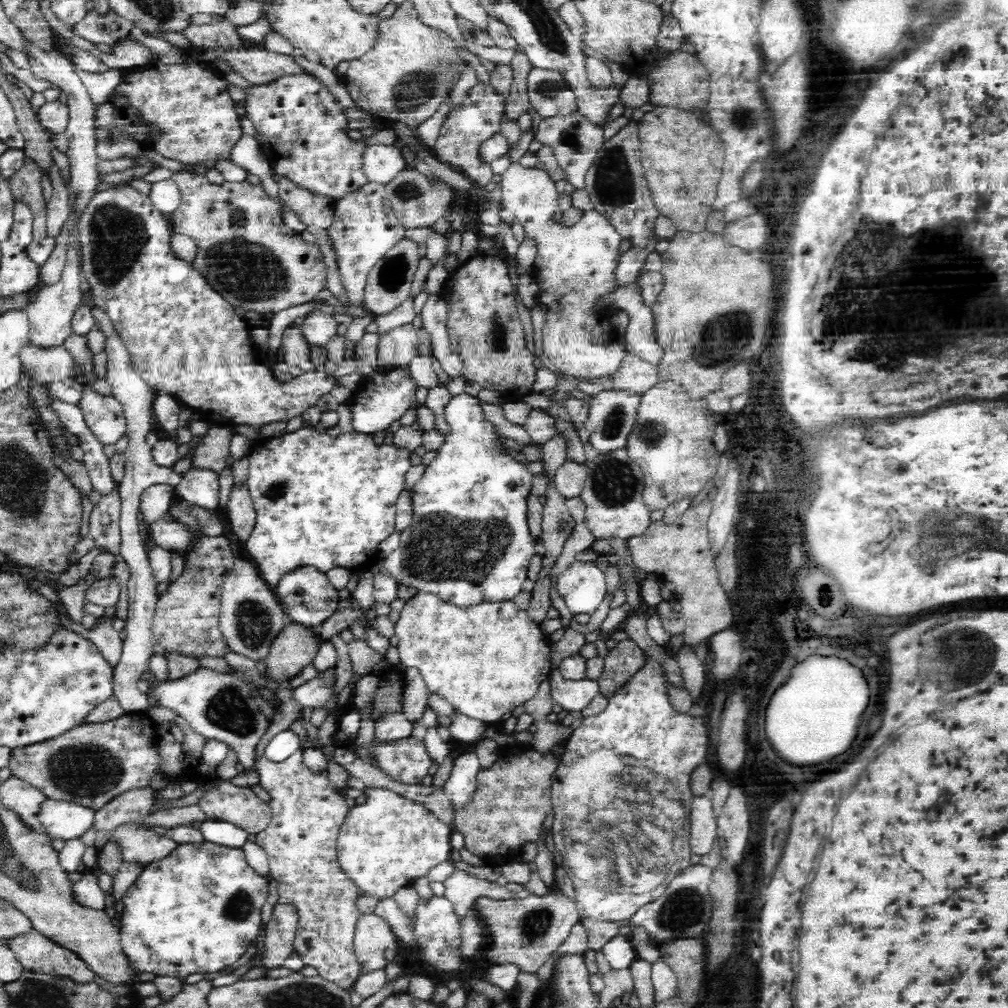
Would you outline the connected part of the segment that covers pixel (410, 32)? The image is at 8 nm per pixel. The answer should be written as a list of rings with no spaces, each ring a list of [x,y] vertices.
[[[410,1],[398,6],[392,16],[380,20],[378,26],[376,44],[364,56],[348,61],[345,86],[359,108],[383,121],[386,127],[404,123],[415,130],[415,126],[438,112],[468,68],[469,62],[460,56],[460,52],[466,52],[466,44],[458,44],[443,30],[420,21]]]

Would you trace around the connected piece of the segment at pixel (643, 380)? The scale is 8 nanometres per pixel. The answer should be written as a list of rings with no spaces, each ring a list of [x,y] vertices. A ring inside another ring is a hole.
[[[628,354],[620,366],[620,370],[611,377],[614,390],[636,391],[638,394],[654,388],[658,380],[658,369],[648,362]]]

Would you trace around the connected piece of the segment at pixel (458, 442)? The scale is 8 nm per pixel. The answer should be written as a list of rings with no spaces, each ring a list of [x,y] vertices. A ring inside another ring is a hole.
[[[462,392],[461,394],[452,396],[450,402],[446,404],[446,422],[449,424],[449,429],[444,434],[444,442],[436,451],[436,456],[430,464],[426,465],[426,470],[422,474],[422,478],[410,488],[409,501],[412,503],[413,515],[411,523],[400,534],[400,544],[397,550],[394,550],[387,558],[378,558],[378,560],[368,566],[369,573],[373,579],[376,574],[387,572],[389,576],[394,578],[399,585],[415,588],[419,592],[427,592],[437,596],[446,604],[453,604],[458,608],[466,608],[472,606],[480,606],[482,602],[506,602],[522,591],[522,586],[526,582],[529,562],[532,556],[536,555],[534,551],[534,541],[529,531],[528,524],[528,496],[532,490],[532,473],[529,473],[526,468],[520,463],[518,453],[511,449],[510,446],[504,444],[502,435],[496,432],[496,428],[489,422],[482,412],[480,407],[480,399]]]

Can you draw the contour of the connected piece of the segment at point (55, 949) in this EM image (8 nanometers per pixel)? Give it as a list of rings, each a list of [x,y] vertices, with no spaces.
[[[30,929],[4,940],[16,955],[24,971],[48,975],[64,975],[76,982],[87,983],[95,973],[80,955],[46,938],[40,931]]]

